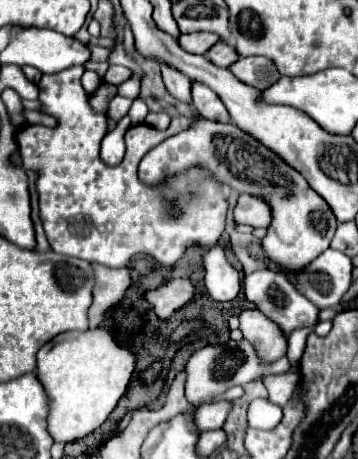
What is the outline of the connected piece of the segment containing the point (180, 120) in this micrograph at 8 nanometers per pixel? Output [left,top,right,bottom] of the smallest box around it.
[16,66,228,268]

